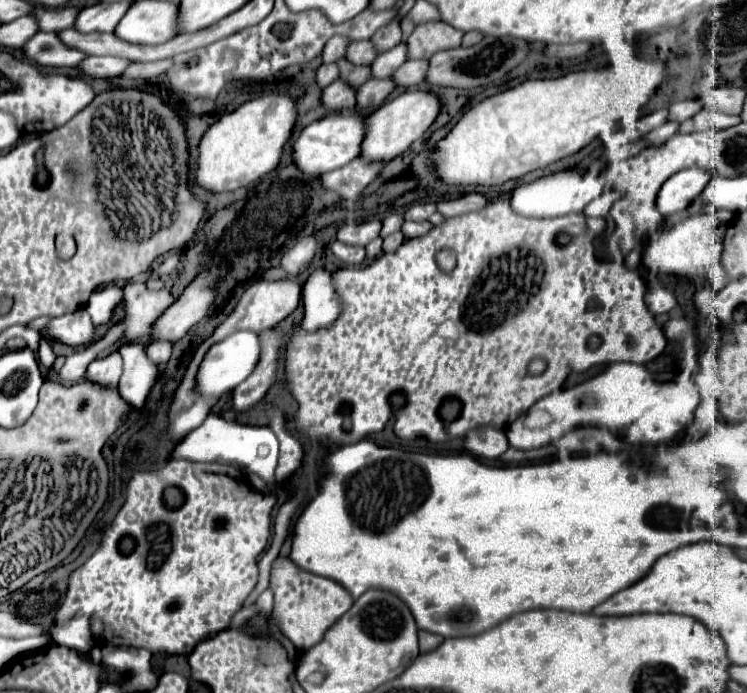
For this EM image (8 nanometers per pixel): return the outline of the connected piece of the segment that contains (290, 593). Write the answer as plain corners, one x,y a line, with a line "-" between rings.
277,557
273,561
269,589
275,595
273,617
297,651
305,651
319,643
323,639
323,633
353,605
351,595
339,583
299,569
289,557

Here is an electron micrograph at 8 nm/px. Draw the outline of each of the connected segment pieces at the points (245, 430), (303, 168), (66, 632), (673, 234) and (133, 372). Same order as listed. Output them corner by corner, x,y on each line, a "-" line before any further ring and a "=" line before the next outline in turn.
209,413
207,419
193,429
183,441
179,441
173,449
173,459
187,459
187,461
215,461
223,465
233,465
241,471
257,473
265,479
267,489
275,485
275,467
279,455
279,441
271,427
257,427
257,425
243,425
237,421
227,421
219,413
=
331,113
311,125
307,125
299,137
293,143
291,149
291,163
301,173
303,181
309,181
313,177
321,177
337,167
343,167
345,163
353,161
357,157
361,135
363,135
363,115
357,113
=
79,615
77,619
71,619
65,627
57,627
51,637
57,645
65,645
65,647
83,651
83,643
93,641
91,631
89,631
89,617
=
699,213
695,217
689,217
673,225
663,233
653,235
645,245
643,265
651,271
685,275
693,281
701,281
701,275
705,275
705,271
713,271
721,255
723,233
725,233
725,225
715,217
715,213
=
130,343
121,346
118,350
123,359
123,375
119,383
121,397
141,409
149,389
157,379
157,367
149,361
145,343

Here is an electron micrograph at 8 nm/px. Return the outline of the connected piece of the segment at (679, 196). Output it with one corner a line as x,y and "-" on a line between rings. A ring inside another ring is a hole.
685,169
669,177
657,193
655,207
657,211
667,217
677,211
683,211
709,183
711,173
701,169

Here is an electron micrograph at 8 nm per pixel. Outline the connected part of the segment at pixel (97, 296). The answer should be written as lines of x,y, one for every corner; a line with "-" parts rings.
109,285
101,291
95,291
91,297
89,297
89,303
87,303
87,313
91,315
93,323
95,325
101,325
101,323
107,323
113,315
113,309
121,303
121,289
115,287
115,285

